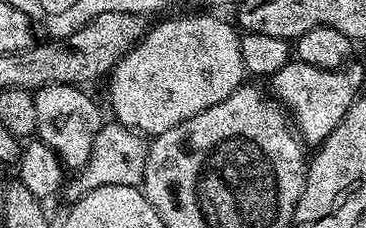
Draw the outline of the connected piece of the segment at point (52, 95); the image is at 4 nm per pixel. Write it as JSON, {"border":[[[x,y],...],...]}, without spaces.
{"border":[[[42,86],[34,91],[37,108],[38,141],[55,150],[55,155],[63,161],[68,171],[78,172],[89,160],[97,132],[105,125],[105,118],[99,115],[99,106],[79,86]]]}

